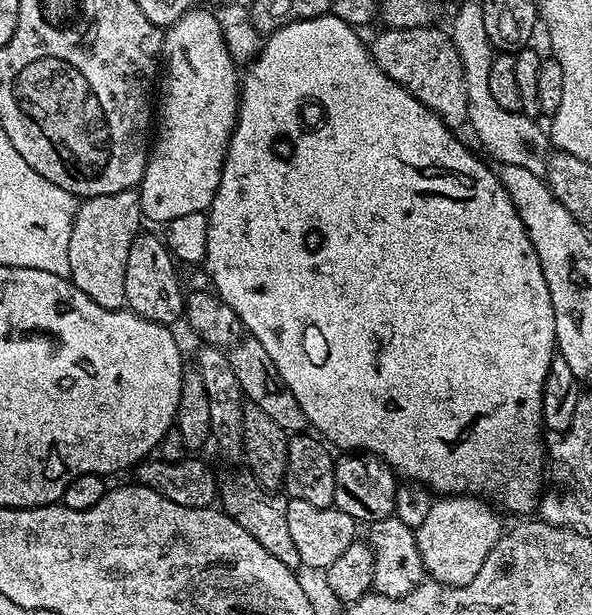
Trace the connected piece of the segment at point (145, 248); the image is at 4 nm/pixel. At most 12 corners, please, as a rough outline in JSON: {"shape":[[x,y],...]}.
{"shape":[[139,232],[124,271],[130,312],[167,327],[184,288],[165,240]]}

